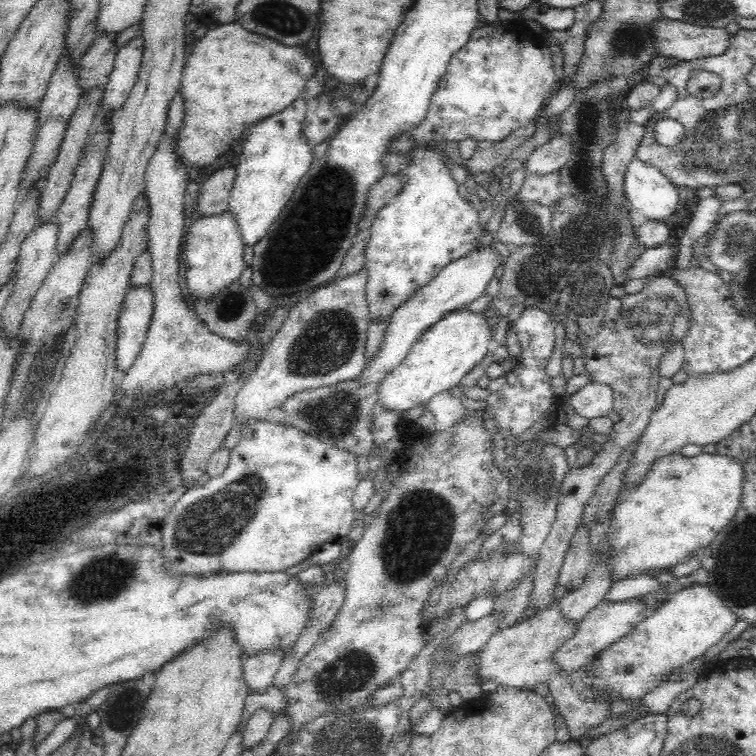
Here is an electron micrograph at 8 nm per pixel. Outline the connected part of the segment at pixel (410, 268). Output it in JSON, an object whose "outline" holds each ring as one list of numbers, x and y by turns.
{"outline":[[422,145,416,146,411,151,409,151,409,155,411,161,409,166,404,170,400,171,399,174,403,176,403,178,408,178,404,181,404,186,402,190,394,198,390,199,390,202,386,204,386,206,381,207,380,210,376,213,376,218,372,220,371,234,370,238,367,241,367,245,363,246,365,249,365,276,366,276,366,286,364,286,365,299,368,302,368,308,370,308,370,316,372,318,384,318,384,316,388,316,388,314,392,314,392,310,396,310,396,308,400,309,404,304,406,304,406,298,408,298,408,294,414,294,414,291,418,290,420,287,423,287,425,284,428,284,430,280,432,280,436,274,438,274,445,266,448,266,451,262,455,260,464,258,467,254,470,254,474,250,474,242,480,238,482,239,482,234,486,232,482,232,482,228,478,226,478,212,474,205,469,203,468,198,460,197,458,194,458,183,454,181,454,178,450,175,450,169,448,168,448,157,443,153,440,153,434,145]]}

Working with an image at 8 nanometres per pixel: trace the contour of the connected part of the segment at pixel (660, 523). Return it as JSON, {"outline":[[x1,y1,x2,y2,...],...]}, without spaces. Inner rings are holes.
{"outline":[[676,452,674,454,661,455,660,458,656,458,656,462,652,462,652,466,648,468,648,471,645,472,644,478,640,480,640,486,630,490,630,492,624,492,620,502,616,504,614,512,612,512,612,528,606,536,608,544,612,546,610,550,610,562,608,562,608,574,609,570,612,569,614,572,614,580,622,580,630,578,630,576,637,576,640,574,648,574,650,570,660,570,660,572,668,571,666,568,668,566,673,566,674,564,680,564,690,560,692,556,696,556,696,553,702,552,713,540,716,538,716,535,720,534,724,530,725,526,728,526,729,522,732,522,738,508,740,508,740,496,741,496,741,481,743,478,742,464,740,462,729,458,728,456,716,454,699,454,694,457,686,457]]}

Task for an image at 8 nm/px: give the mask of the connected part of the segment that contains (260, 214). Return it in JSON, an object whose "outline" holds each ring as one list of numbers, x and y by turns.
{"outline":[[303,95,290,105,247,130,228,204,228,212,236,217,244,246,255,245,268,232,292,198,312,161,316,160,312,155,313,148,306,143,302,133,307,112,306,97]]}

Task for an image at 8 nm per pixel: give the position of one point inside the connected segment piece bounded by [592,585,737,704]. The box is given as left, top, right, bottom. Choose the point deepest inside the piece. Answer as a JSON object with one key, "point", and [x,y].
{"point":[693,619]}

